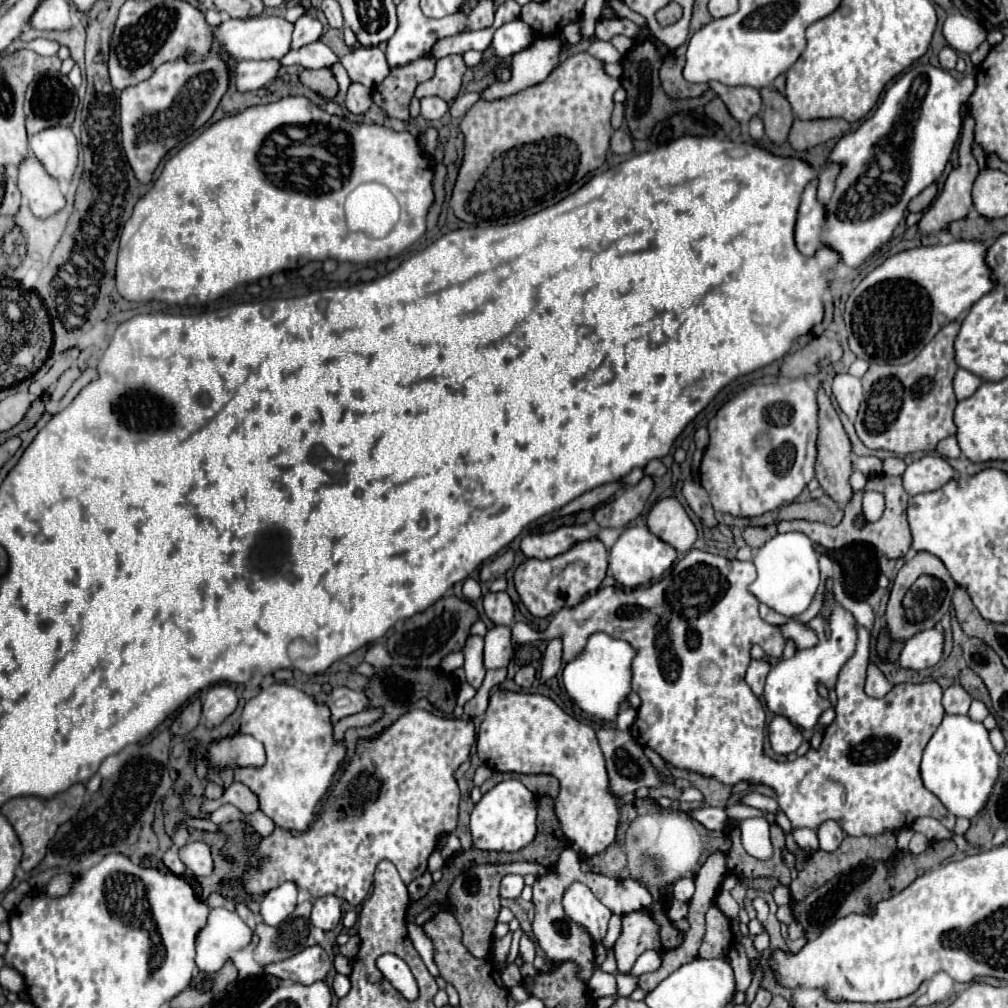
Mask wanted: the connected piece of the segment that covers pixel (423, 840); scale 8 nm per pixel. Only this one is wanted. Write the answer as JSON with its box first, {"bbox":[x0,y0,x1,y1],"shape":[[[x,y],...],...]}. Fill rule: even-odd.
{"bbox":[223,710,475,906],"shape":[[[409,710],[405,712],[405,716],[399,716],[389,728],[385,728],[381,734],[373,736],[373,738],[359,738],[357,740],[357,746],[355,746],[355,754],[349,758],[349,762],[345,762],[339,772],[335,774],[333,778],[333,784],[329,788],[329,792],[317,802],[315,806],[315,820],[313,824],[309,826],[309,830],[305,832],[289,832],[281,826],[275,826],[275,830],[269,834],[269,836],[263,836],[259,838],[259,844],[255,846],[255,850],[251,850],[251,858],[255,860],[253,864],[247,864],[241,878],[237,882],[229,882],[229,880],[223,880],[223,886],[237,886],[241,892],[245,892],[247,896],[255,896],[255,894],[267,894],[269,890],[277,888],[279,884],[283,882],[295,882],[297,884],[297,895],[298,888],[301,890],[307,890],[313,898],[321,898],[321,896],[327,896],[327,894],[335,894],[343,900],[347,900],[349,904],[357,906],[361,904],[369,890],[371,890],[371,884],[373,884],[373,872],[375,872],[375,866],[381,862],[381,860],[389,860],[395,864],[395,868],[399,870],[401,874],[401,880],[405,884],[409,884],[411,880],[415,880],[417,876],[425,874],[427,872],[427,860],[429,856],[435,852],[435,846],[437,846],[437,840],[439,836],[445,832],[445,834],[451,834],[457,826],[457,800],[459,800],[459,788],[457,788],[457,782],[453,778],[453,772],[457,770],[457,766],[461,762],[465,762],[469,758],[469,752],[471,752],[471,746],[475,744],[475,726],[469,718],[459,718],[459,720],[449,720],[449,718],[439,718],[431,712],[425,712],[425,710]]]}

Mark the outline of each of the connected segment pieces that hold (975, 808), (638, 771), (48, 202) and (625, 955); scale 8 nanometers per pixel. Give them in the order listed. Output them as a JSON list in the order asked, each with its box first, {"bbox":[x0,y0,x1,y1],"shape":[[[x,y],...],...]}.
[{"bbox":[921,716,999,818],"shape":[[[945,716],[921,760],[925,788],[931,790],[951,814],[973,818],[987,804],[997,774],[999,754],[991,746],[987,728],[981,722],[973,722],[969,716]]]},{"bbox":[597,728,661,794],"shape":[[[601,728],[601,730],[597,730],[597,740],[599,740],[599,746],[605,754],[607,772],[609,772],[609,780],[611,780],[609,786],[615,794],[635,792],[643,786],[653,788],[653,786],[661,784],[659,772],[647,762],[645,754],[643,754],[643,746],[637,744],[637,740],[629,732],[623,732],[623,730],[617,730],[617,728]]]},{"bbox":[19,156,65,218],"shape":[[[35,156],[25,158],[19,166],[19,190],[29,200],[29,208],[37,218],[49,218],[65,206],[57,180],[45,172]]]},{"bbox":[613,911,661,974],"shape":[[[636,911],[622,917],[620,935],[613,951],[618,970],[629,974],[636,959],[646,950],[661,952],[659,927],[648,912]]]}]

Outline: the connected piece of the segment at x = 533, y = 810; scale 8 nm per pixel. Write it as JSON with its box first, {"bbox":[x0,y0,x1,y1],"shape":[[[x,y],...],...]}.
{"bbox":[471,780,537,852],"shape":[[[503,780],[487,794],[471,812],[471,834],[473,846],[486,851],[515,852],[531,844],[537,832],[537,798],[519,780]]]}

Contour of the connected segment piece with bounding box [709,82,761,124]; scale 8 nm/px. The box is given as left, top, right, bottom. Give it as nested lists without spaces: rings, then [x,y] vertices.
[[[709,82],[711,90],[719,94],[719,98],[729,108],[731,116],[741,124],[747,124],[751,116],[761,112],[761,96],[759,90],[749,86],[725,86],[721,82]]]

